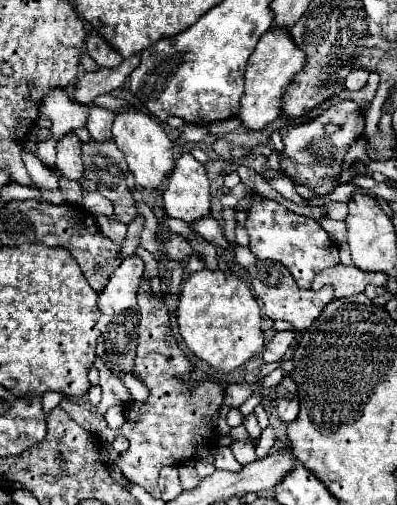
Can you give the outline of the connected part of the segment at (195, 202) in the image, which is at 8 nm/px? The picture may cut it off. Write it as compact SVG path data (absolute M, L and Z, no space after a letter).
M183 154L163 192L163 208L167 216L193 224L211 214L209 180L205 166L191 154Z

